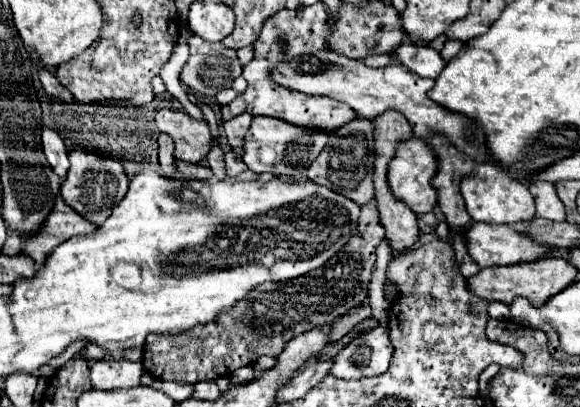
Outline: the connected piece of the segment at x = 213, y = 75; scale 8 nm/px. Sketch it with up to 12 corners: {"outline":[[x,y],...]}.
{"outline":[[188,37],[180,81],[202,95],[242,75],[234,49]]}

